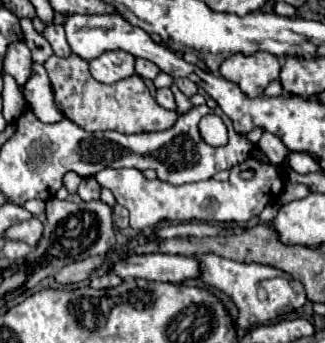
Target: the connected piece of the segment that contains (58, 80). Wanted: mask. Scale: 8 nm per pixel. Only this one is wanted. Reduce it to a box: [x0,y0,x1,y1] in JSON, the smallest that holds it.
[43,53,179,135]

